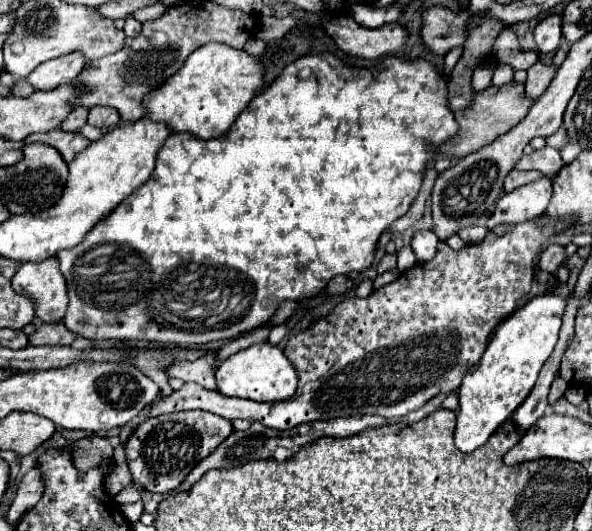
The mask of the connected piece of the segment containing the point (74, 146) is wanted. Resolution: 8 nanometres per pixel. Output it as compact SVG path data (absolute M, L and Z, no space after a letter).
M53 129L49 133L37 133L37 135L29 135L23 139L23 143L47 143L51 147L55 147L61 157L69 163L73 161L73 157L83 151L85 147L89 147L89 139L85 139L81 133L65 133L63 129Z

